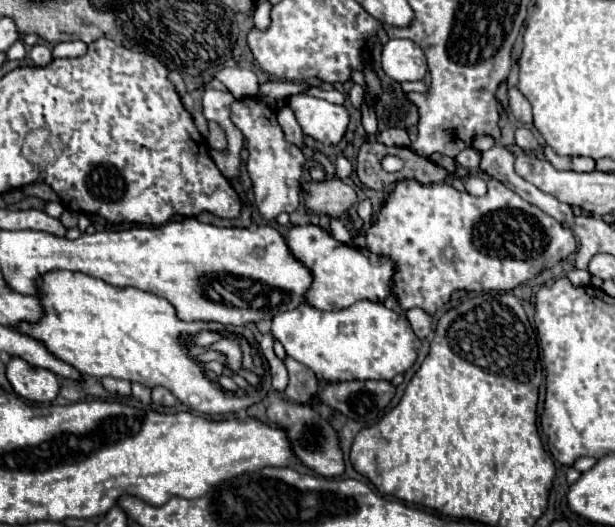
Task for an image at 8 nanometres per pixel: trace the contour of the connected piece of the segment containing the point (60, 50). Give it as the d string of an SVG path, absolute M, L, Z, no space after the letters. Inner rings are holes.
M81 40L73 42L61 42L53 46L53 58L79 58L87 52L87 44Z

